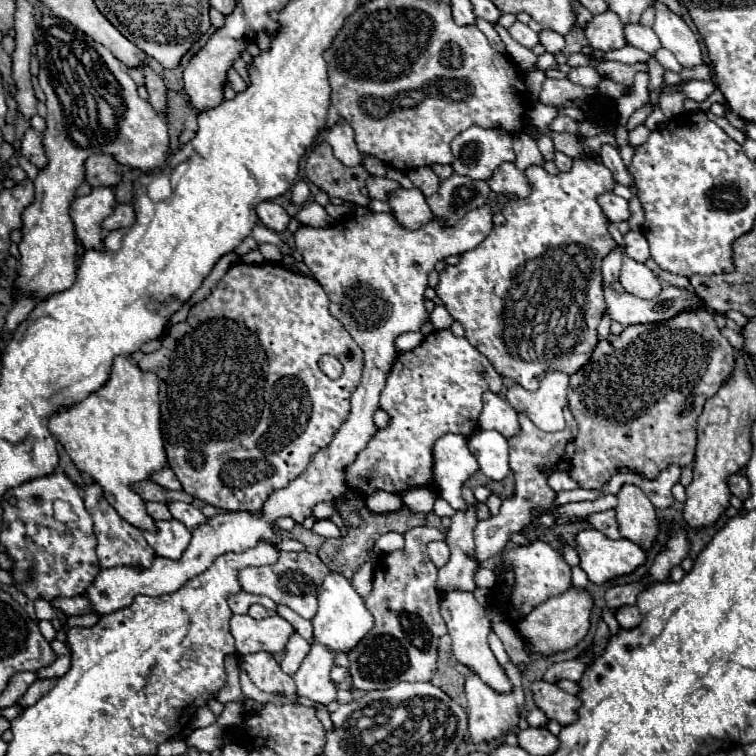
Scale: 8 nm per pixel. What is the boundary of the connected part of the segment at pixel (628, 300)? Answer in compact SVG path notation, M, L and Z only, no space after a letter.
M666 285L662 293L654 299L640 299L630 293L604 289L606 303L608 303L608 315L612 315L614 321L622 325L638 325L638 323L660 323L674 319L676 315L684 311L696 311L706 309L706 303L702 297L688 289L678 289Z

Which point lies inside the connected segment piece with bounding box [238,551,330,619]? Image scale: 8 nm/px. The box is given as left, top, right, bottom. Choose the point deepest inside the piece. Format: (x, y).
(294, 580)

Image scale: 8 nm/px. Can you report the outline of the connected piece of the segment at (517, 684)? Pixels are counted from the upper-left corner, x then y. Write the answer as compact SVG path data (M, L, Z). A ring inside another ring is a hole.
M490 633L490 649L496 655L498 663L506 669L508 677L514 681L514 693L510 695L498 695L494 693L488 685L482 685L482 679L476 673L470 673L470 677L466 679L466 697L468 697L468 731L470 731L470 739L474 743L488 743L498 739L500 735L508 733L510 729L514 729L520 721L520 709L524 705L524 691L522 691L522 677L516 669L516 665L508 659L502 641L496 637L496 633Z

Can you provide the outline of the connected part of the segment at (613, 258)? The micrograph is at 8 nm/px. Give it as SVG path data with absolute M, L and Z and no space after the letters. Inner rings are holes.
M614 249L604 261L602 261L602 275L604 275L604 285L610 287L614 281L620 279L620 267L622 267L622 251Z

